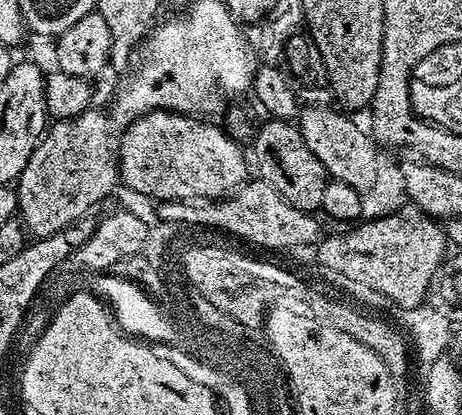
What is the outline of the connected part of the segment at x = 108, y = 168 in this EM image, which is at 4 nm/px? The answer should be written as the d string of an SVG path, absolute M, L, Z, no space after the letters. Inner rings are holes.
M90 108L74 121L56 121L55 127L35 147L33 156L27 162L23 177L17 183L19 209L26 229L36 239L49 238L66 229L69 218L75 222L93 208L99 208L103 201L121 186L121 162L117 157L117 134L111 131L113 122L97 108Z

